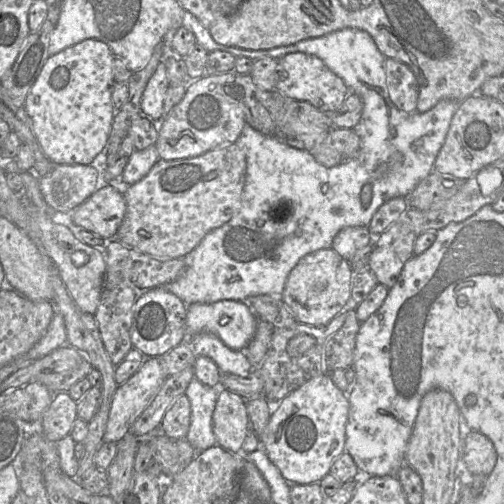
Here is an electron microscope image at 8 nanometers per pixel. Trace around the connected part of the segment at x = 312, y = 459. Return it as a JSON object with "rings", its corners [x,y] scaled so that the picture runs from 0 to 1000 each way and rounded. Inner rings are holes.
{"rings":[[[649,738],[621,748],[560,792],[514,873],[575,964],[633,958],[655,938],[661,917],[687,895],[692,810],[688,780],[667,766]]]}

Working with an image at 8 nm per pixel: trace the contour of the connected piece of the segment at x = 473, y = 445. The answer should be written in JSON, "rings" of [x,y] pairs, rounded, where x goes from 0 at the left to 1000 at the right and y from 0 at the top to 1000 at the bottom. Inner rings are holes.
{"rings":[[[933,855],[917,881],[917,913],[937,942],[970,942],[986,917],[978,879],[956,859]]]}

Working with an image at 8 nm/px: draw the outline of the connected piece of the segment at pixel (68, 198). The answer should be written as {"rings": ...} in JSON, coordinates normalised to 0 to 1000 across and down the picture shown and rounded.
{"rings":[[[173,325],[105,327],[101,339],[77,355],[93,405],[125,423],[141,423],[208,367],[212,359],[196,359],[194,339]]]}

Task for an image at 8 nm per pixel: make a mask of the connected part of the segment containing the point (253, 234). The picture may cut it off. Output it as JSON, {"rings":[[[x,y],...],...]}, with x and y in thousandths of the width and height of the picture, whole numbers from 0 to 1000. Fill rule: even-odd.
{"rings":[[[367,22],[363,52],[385,65],[391,85],[413,103],[437,99],[468,113],[480,111],[502,119],[520,115],[554,119],[583,103],[623,109],[673,151],[694,183],[710,188],[720,202],[716,236],[700,254],[714,272],[712,304],[704,313],[661,331],[635,325],[613,300],[577,292],[544,270],[520,266],[488,242],[474,276],[464,284],[480,294],[488,310],[488,351],[472,421],[448,444],[415,460],[395,486],[363,512],[369,530],[353,554],[329,567],[315,567],[355,589],[369,605],[437,595],[490,599],[496,589],[516,583],[560,589],[571,546],[597,512],[629,496],[655,492],[665,466],[685,450],[732,448],[740,427],[756,407],[782,391],[806,391],[861,337],[865,312],[883,282],[895,238],[915,202],[881,196],[841,224],[827,220],[808,224],[792,218],[770,187],[766,113],[750,99],[728,63],[685,56],[571,91],[530,99],[488,99],[427,83],[415,58],[375,22]],[[766,321],[772,331],[768,347],[742,357],[740,339],[750,327]],[[726,365],[736,367],[738,395],[728,411],[720,411],[714,383]]]}

